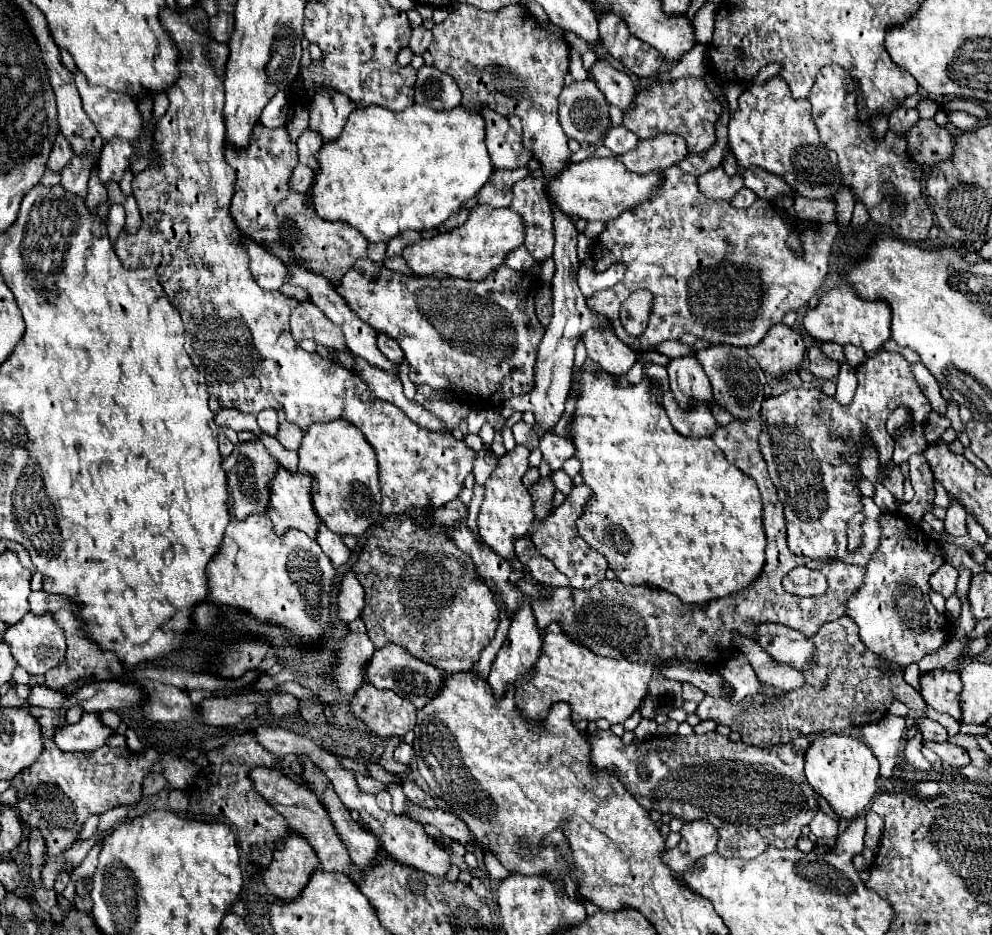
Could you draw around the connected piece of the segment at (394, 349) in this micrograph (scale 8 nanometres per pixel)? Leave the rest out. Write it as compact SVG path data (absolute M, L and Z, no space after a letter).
M377 333L377 349L393 363L401 363L401 359L403 359L403 351L401 351L399 343L385 333Z

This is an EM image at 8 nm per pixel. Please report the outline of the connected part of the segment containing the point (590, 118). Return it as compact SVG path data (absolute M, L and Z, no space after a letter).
M589 77L565 87L559 95L559 123L567 137L591 145L603 141L609 119L609 103Z

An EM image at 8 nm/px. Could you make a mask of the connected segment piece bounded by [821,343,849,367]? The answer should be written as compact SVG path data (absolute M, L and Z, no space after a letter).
M821 343L821 349L823 349L823 353L825 353L827 357L831 357L833 361L837 361L839 367L849 367L841 345L837 345L837 343Z

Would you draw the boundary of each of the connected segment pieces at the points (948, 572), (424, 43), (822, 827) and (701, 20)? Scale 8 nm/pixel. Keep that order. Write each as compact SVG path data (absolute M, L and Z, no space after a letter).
M943 563L931 577L929 577L929 583L931 583L931 589L941 593L943 597L949 597L955 593L955 581L957 581L957 569L949 563Z
M417 27L417 29L413 29L409 47L411 47L411 51L415 53L415 55L421 55L423 51L429 47L431 39L433 39L433 35L431 35L429 29L425 29L425 27Z
M817 811L817 813L815 813L815 817L811 819L809 827L811 827L811 833L813 833L817 839L837 837L837 819L829 817L829 815L823 813L823 811Z
M705 3L697 15L695 15L695 21L693 21L693 27L695 27L695 39L701 43L701 45L707 45L711 41L711 35L713 35L713 19L715 19L715 7L713 3Z

